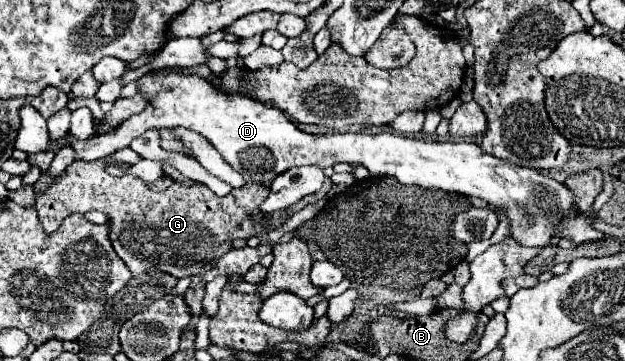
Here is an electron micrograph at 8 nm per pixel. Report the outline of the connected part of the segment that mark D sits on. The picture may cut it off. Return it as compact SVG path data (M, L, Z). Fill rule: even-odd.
M170 73L166 77L144 77L140 79L140 93L150 97L152 105L146 111L126 119L116 133L94 135L88 141L72 141L78 155L76 159L102 159L116 149L128 147L132 139L148 129L186 127L204 135L222 155L222 159L244 177L244 181L272 181L286 169L300 165L332 167L338 161L358 163L368 167L370 175L392 175L402 185L420 185L426 189L444 189L480 197L492 209L502 211L510 219L510 235L516 237L520 245L528 247L554 245L558 239L556 229L578 213L576 201L572 201L572 189L568 189L564 183L558 183L536 169L518 167L510 161L492 157L474 143L424 141L394 133L308 135L286 119L276 107L260 105L240 95L226 95L196 75Z

